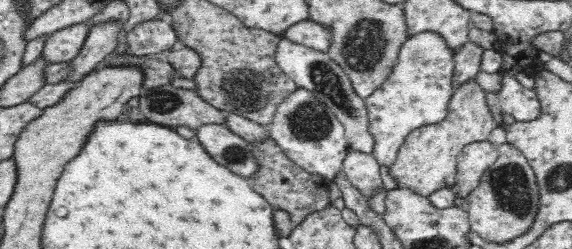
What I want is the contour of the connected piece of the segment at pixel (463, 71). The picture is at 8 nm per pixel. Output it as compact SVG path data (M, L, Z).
M468 39L462 46L455 50L453 61L453 82L455 88L463 83L473 81L479 73L481 57L483 57L484 48L475 41Z

